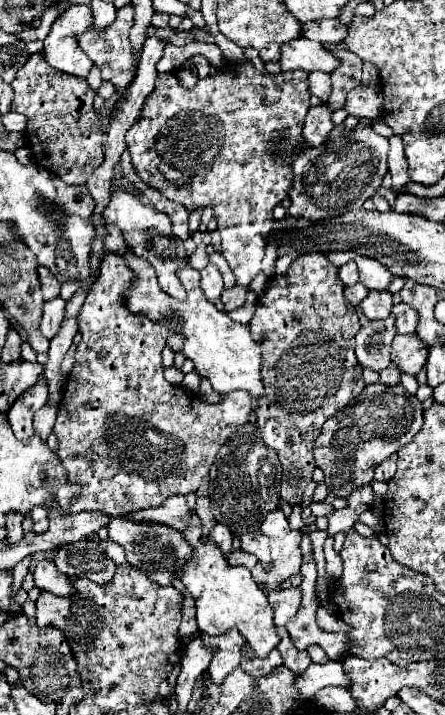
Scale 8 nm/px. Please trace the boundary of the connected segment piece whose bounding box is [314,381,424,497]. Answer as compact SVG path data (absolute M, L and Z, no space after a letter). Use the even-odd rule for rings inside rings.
M380 381L366 385L362 389L362 393L352 403L348 403L342 411L338 411L338 415L330 417L324 423L322 433L316 439L314 461L316 461L316 467L320 467L324 471L324 475L326 475L324 483L328 487L328 491L334 497L348 497L354 489L370 485L372 479L374 479L374 469L384 459L388 459L390 455L398 453L400 447L408 445L412 441L412 437L420 431L420 427L422 427L422 413L424 411L422 411L422 403L418 401L418 397L410 395L402 385L388 387L388 385L380 383Z

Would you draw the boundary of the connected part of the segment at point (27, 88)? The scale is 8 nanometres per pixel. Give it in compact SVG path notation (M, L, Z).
M42 53L30 55L10 85L14 89L12 111L26 117L24 135L34 161L70 185L84 185L104 161L102 123L92 107L96 93L84 79L74 79L74 75L52 69L42 59Z

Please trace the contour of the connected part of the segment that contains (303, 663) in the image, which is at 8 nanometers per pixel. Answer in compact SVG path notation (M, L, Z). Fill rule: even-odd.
M276 627L278 631L278 637L280 637L280 643L278 643L278 651L282 655L282 661L284 665L294 671L294 673L304 673L306 667L312 663L310 661L310 655L306 651L298 651L294 647L294 643L290 643L290 637L286 635L286 629L284 627Z

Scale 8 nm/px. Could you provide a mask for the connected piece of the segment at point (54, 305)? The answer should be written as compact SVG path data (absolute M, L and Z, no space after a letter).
M54 297L44 303L44 317L40 323L40 331L46 339L52 339L58 333L60 323L64 319L64 307L66 307L66 301L62 297Z

